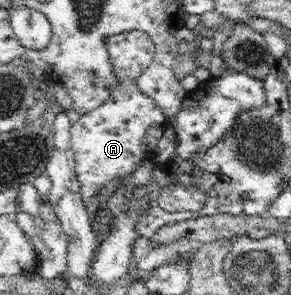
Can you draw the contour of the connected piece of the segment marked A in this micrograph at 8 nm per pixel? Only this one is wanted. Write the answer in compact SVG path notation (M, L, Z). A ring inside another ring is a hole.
M143 30L126 31L111 36L107 39L106 46L117 78L115 89L103 105L96 107L87 115L82 115L70 129L76 163L75 171L85 204L91 200L98 200L98 196L110 189L118 180L131 176L137 167L141 167L143 161L153 161L153 150L159 144L164 132L169 130L169 121L162 108L154 102L153 98L146 96L135 86L135 79L147 74L151 62L155 59L156 49L151 36Z

